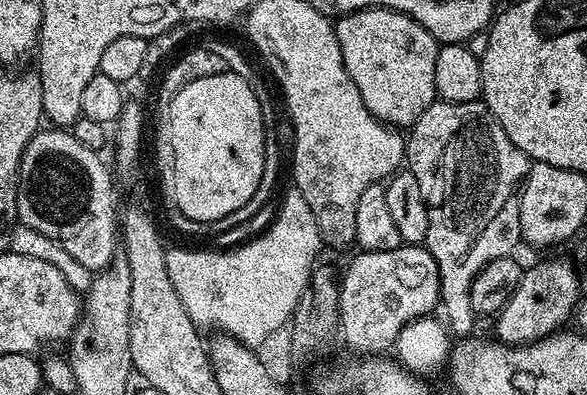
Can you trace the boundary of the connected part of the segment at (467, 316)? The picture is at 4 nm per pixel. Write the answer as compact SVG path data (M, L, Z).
M436 100L411 126L407 133L405 146L407 169L419 179L419 191L427 203L429 226L425 236L424 248L435 259L441 276L440 312L447 322L447 328L454 338L464 339L474 332L475 314L471 307L471 283L491 259L508 257L516 245L522 244L521 224L515 211L505 213L505 208L514 204L519 190L529 175L529 157L519 147L511 143L507 131L493 118L484 100L467 103L451 103Z

